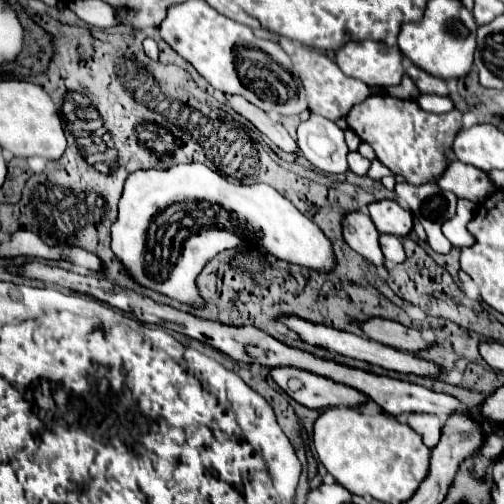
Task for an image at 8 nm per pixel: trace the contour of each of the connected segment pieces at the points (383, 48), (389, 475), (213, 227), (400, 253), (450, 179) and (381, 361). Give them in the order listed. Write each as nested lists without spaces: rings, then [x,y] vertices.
[[[351,41],[337,49],[337,65],[345,75],[377,87],[401,83],[405,75],[403,59],[397,45],[387,45],[383,41]]]
[[[351,407],[327,409],[315,421],[313,445],[319,461],[337,483],[355,495],[373,497],[381,503],[403,503],[411,499],[429,471],[431,449],[423,443],[423,437],[387,413],[367,415]]]
[[[187,163],[173,165],[169,169],[145,169],[131,173],[125,181],[125,189],[119,201],[117,221],[111,225],[111,239],[111,249],[123,261],[137,283],[193,307],[203,305],[203,299],[199,297],[195,285],[195,277],[201,273],[209,259],[225,249],[235,249],[239,245],[257,245],[287,263],[317,271],[329,271],[333,267],[333,251],[329,239],[277,189],[265,183],[231,183],[225,175],[209,169],[203,163]]]
[[[383,233],[379,237],[379,243],[381,243],[381,251],[383,251],[385,259],[389,259],[391,263],[403,263],[405,261],[405,251],[403,251],[403,245],[401,245],[399,237]]]
[[[453,161],[447,167],[445,175],[437,181],[437,185],[473,203],[481,203],[493,191],[493,181],[485,171],[479,171],[477,167],[469,167],[467,163],[459,161]]]
[[[279,315],[277,321],[281,325],[285,325],[287,329],[291,329],[293,333],[297,333],[301,337],[301,341],[309,343],[309,345],[315,345],[315,347],[323,347],[323,349],[329,349],[333,353],[339,353],[343,357],[351,357],[351,359],[359,359],[359,361],[367,361],[371,365],[379,365],[383,369],[393,369],[393,371],[399,371],[399,373],[415,373],[415,375],[423,375],[423,377],[435,377],[439,375],[439,369],[437,365],[429,363],[429,361],[423,361],[423,359],[417,359],[413,357],[411,353],[403,353],[403,351],[397,351],[393,347],[387,347],[387,345],[381,345],[377,341],[371,341],[363,335],[357,335],[357,333],[351,333],[351,331],[343,331],[343,329],[335,329],[335,327],[327,327],[327,325],[321,325],[321,323],[311,323],[303,317],[297,317],[297,315]]]

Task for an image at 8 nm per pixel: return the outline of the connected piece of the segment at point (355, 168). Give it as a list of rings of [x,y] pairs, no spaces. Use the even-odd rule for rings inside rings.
[[[359,151],[349,153],[349,169],[351,169],[353,173],[357,173],[357,175],[365,175],[367,169],[369,169],[369,165],[371,165],[371,161],[365,159]]]

